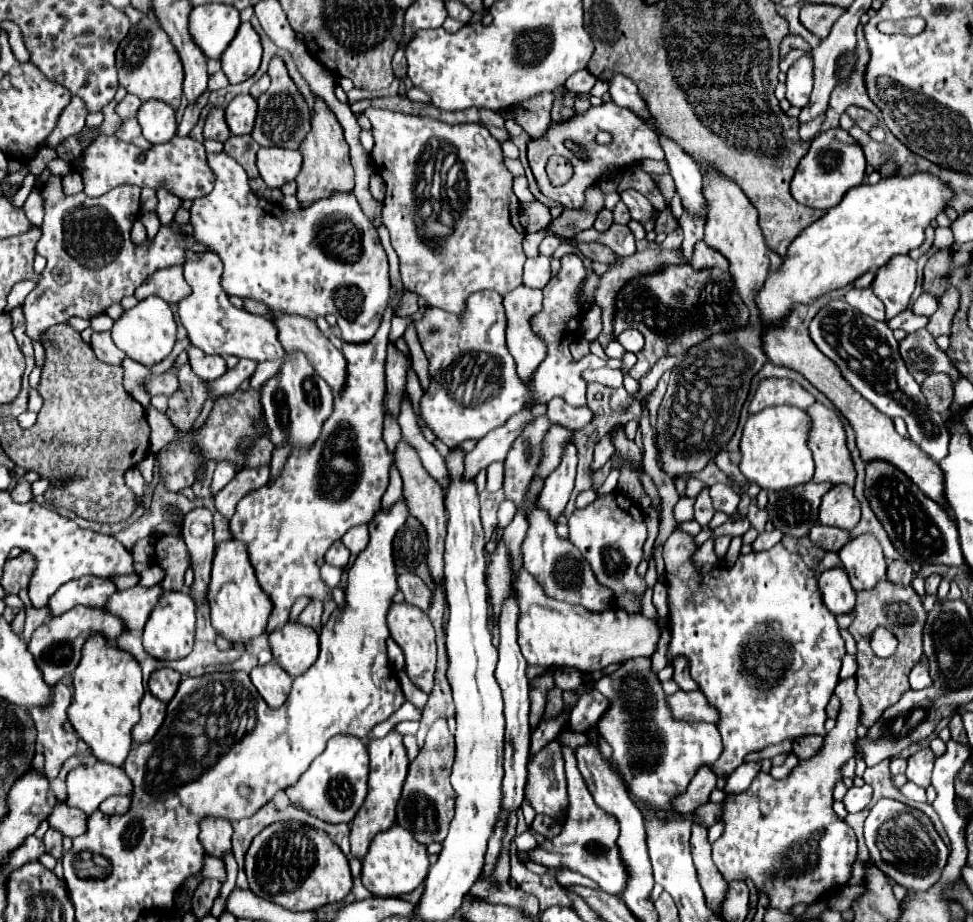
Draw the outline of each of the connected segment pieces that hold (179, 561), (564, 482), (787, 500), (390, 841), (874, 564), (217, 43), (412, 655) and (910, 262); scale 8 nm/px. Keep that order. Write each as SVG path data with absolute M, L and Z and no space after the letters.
M164 535L156 541L156 563L166 571L160 583L166 591L184 591L184 573L190 567L190 555L182 539Z
M570 443L570 449L566 449L566 461L562 461L562 465L546 479L546 485L540 493L538 505L548 513L552 523L558 521L570 499L576 477L576 463L578 463L576 447L574 443Z
M806 483L782 491L774 491L768 497L768 519L778 531L792 537L806 537L818 523L818 507L822 495L828 493L830 483Z
M392 825L372 839L366 857L362 859L362 883L378 897L398 897L402 893L414 891L428 875L428 867L430 863L426 847L420 845L408 829Z
M860 535L848 541L838 555L854 591L872 589L886 575L884 553L874 535Z
M232 5L194 7L188 17L190 35L208 59L220 59L234 39L240 25L238 11Z
M402 603L402 605L392 605L388 613L388 629L392 639L398 643L406 657L406 673L410 681L422 689L426 695L432 693L434 687L434 665L436 665L436 643L434 643L434 629L424 611L420 611L414 605Z
M894 255L886 265L878 269L872 281L872 289L886 307L886 319L892 319L908 307L914 285L916 261L908 255Z

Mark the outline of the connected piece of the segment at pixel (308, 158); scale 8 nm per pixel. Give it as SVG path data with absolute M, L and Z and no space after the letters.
M316 97L314 103L314 113L310 119L310 131L300 143L300 153L302 153L302 169L296 177L298 183L298 201L302 207L310 205L312 201L318 201L322 197L328 197L332 191L352 191L354 187L354 171L350 165L348 157L348 145L344 141L342 127L338 125L338 119L334 113L330 113L328 105Z

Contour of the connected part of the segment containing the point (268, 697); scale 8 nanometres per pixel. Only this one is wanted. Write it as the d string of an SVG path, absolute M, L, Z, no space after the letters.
M276 663L254 667L250 671L250 679L270 707L280 707L286 701L292 687L292 677L284 673L284 669Z

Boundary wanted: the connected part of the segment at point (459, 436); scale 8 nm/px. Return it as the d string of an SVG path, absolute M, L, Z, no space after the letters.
M568 253L560 259L560 271L546 283L542 311L530 319L532 331L546 345L546 359L536 367L530 381L522 381L516 373L514 357L506 347L506 311L502 299L494 291L476 291L466 301L462 315L446 313L442 309L428 307L424 319L416 321L418 339L430 361L432 385L422 395L420 411L424 423L442 439L450 449L466 439L482 439L488 431L502 425L514 413L522 411L528 403L548 403L552 397L564 397L572 407L586 407L586 381L582 373L586 369L608 367L621 369L622 360L603 360L594 355L572 363L570 345L582 335L580 323L584 307L580 293L586 283L586 267L576 253Z

